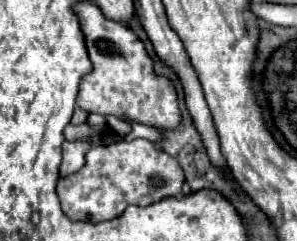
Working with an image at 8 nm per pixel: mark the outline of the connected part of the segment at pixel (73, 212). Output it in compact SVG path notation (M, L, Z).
M137 138L137 140L131 140L131 142L123 140L123 142L111 144L111 146L91 148L85 154L85 166L79 172L69 174L65 178L59 176L57 194L59 194L61 208L67 214L67 218L85 220L85 222L103 222L103 220L117 218L129 204L149 206L151 202L159 202L159 200L169 198L169 196L179 196L183 182L185 182L185 174L183 174L179 162L175 158L171 158L163 150L157 150L153 142Z

